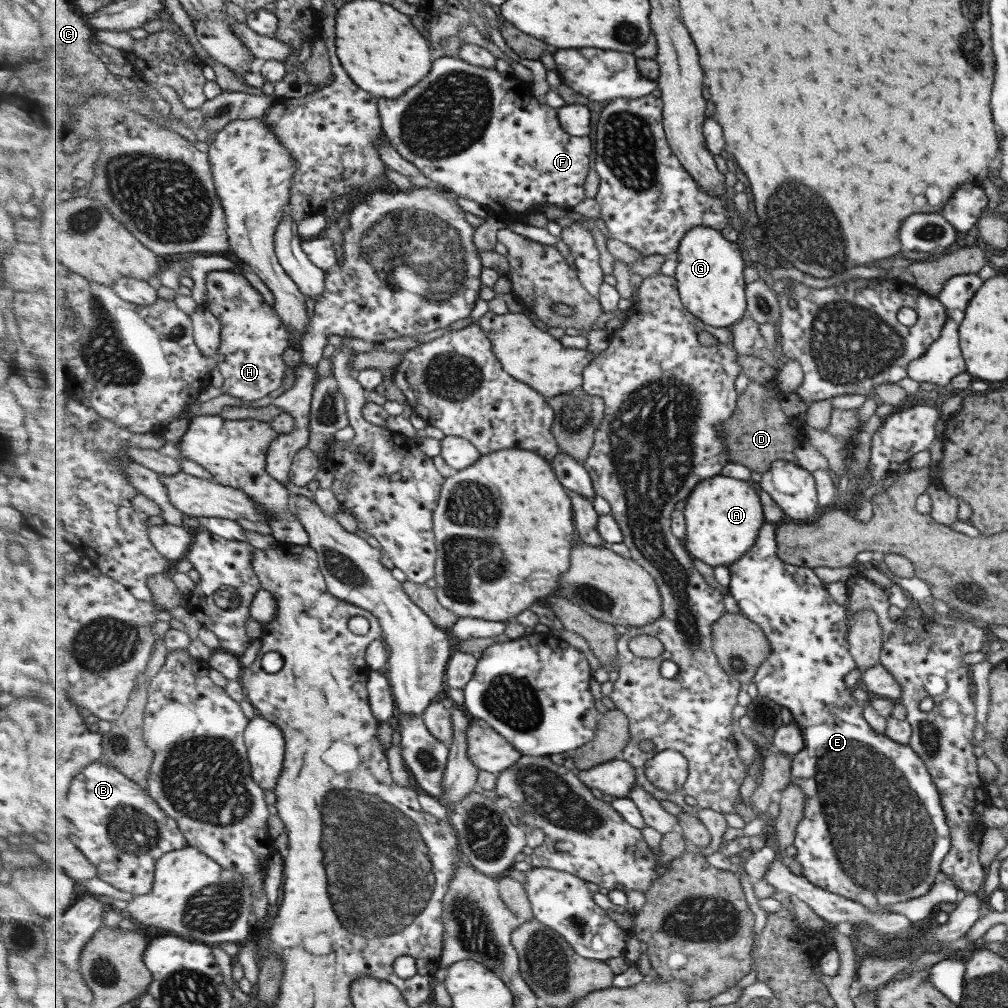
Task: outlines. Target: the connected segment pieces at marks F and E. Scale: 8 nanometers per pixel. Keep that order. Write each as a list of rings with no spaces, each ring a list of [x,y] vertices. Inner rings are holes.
[[[439,57],[430,76],[411,91],[397,100],[380,99],[385,134],[399,154],[419,167],[427,179],[487,206],[506,225],[520,222],[544,205],[573,209],[587,198],[585,180],[591,172],[591,138],[569,134],[560,124],[557,110],[543,104],[525,104],[523,96],[513,94],[505,82],[495,69],[472,66],[459,58]]]
[[[768,520],[760,531],[760,537],[752,551],[745,554],[737,563],[729,566],[731,572],[731,583],[729,594],[738,602],[739,612],[749,620],[756,622],[764,628],[765,634],[769,637],[772,644],[772,656],[758,669],[757,675],[753,678],[753,683],[757,686],[759,694],[768,696],[775,702],[786,707],[793,714],[793,719],[801,725],[805,737],[805,750],[792,757],[793,776],[791,785],[799,785],[804,788],[806,798],[806,810],[804,819],[801,820],[796,830],[796,844],[794,844],[794,859],[801,865],[801,875],[805,876],[809,882],[813,882],[819,888],[831,892],[831,894],[851,899],[859,904],[878,904],[890,905],[891,903],[903,902],[927,892],[931,892],[935,880],[940,876],[941,860],[947,855],[951,846],[950,830],[945,825],[944,812],[941,809],[939,801],[939,792],[927,772],[923,760],[913,752],[913,749],[907,744],[897,744],[885,734],[876,732],[864,718],[861,718],[861,706],[855,706],[855,700],[851,698],[849,690],[843,686],[843,678],[847,672],[853,670],[852,656],[847,652],[847,642],[845,642],[845,608],[835,604],[831,600],[828,591],[825,590],[821,580],[815,577],[813,570],[806,567],[797,567],[785,563],[779,556],[779,546],[777,540],[777,526]]]

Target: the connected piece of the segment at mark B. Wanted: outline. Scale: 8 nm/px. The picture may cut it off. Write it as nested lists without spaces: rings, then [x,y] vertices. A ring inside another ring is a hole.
[[[101,761],[89,765],[73,780],[65,803],[75,826],[68,836],[97,867],[97,878],[133,896],[153,890],[157,861],[163,855],[189,847],[177,820],[159,808],[143,786]]]

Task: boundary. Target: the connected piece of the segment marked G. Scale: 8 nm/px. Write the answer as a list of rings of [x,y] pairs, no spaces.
[[[709,226],[693,228],[681,240],[677,252],[675,278],[685,307],[711,327],[733,328],[747,314],[745,262],[736,244]]]

